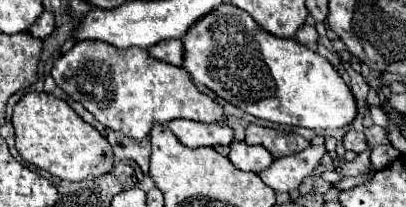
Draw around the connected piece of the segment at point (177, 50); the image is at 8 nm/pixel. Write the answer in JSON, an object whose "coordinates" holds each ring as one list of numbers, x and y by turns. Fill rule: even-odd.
{"coordinates":[[163,40,155,46,151,46,149,54,167,64,181,66,183,64,183,42,181,40]]}

